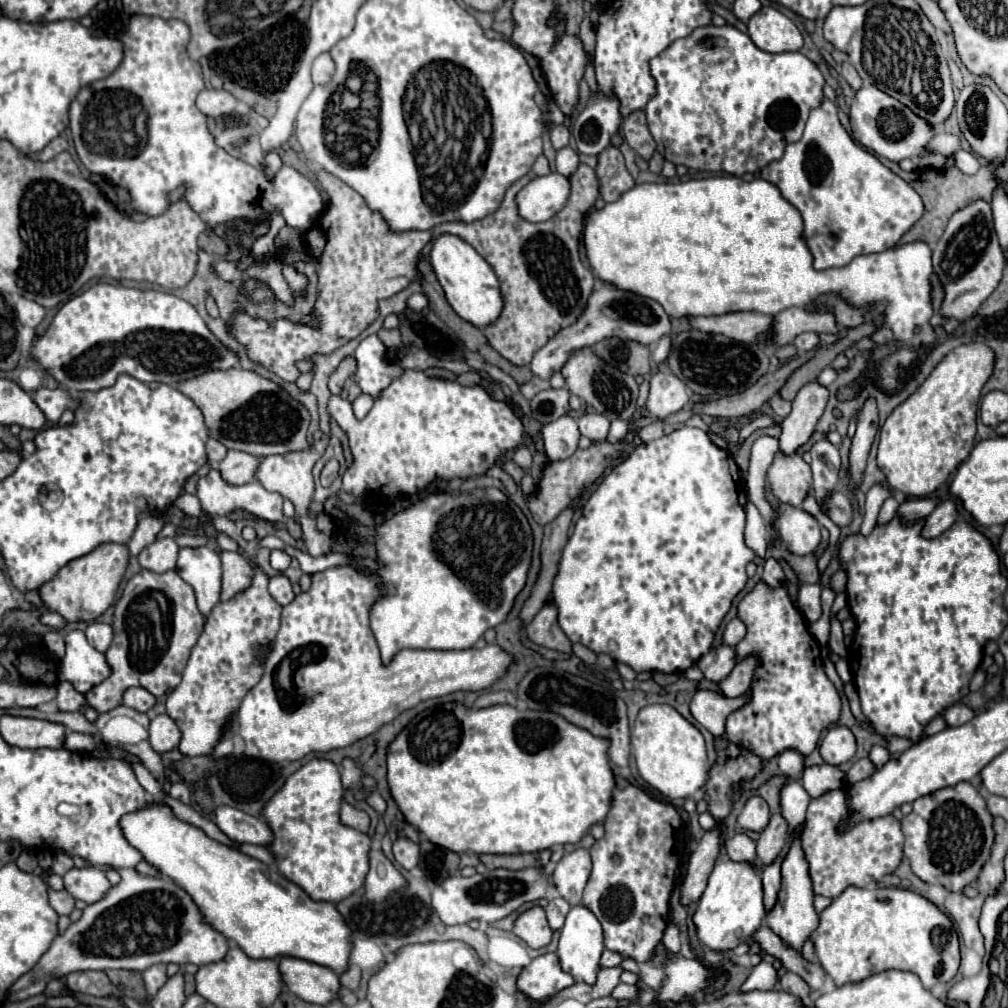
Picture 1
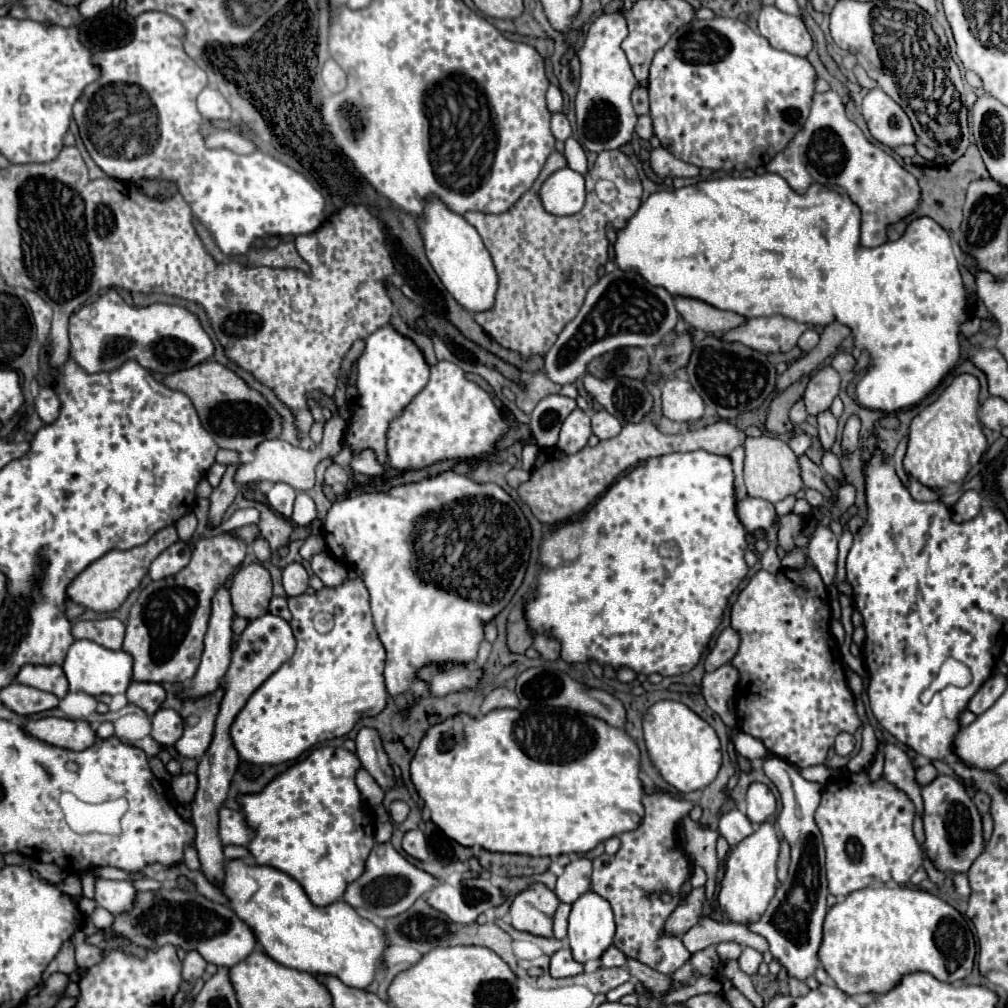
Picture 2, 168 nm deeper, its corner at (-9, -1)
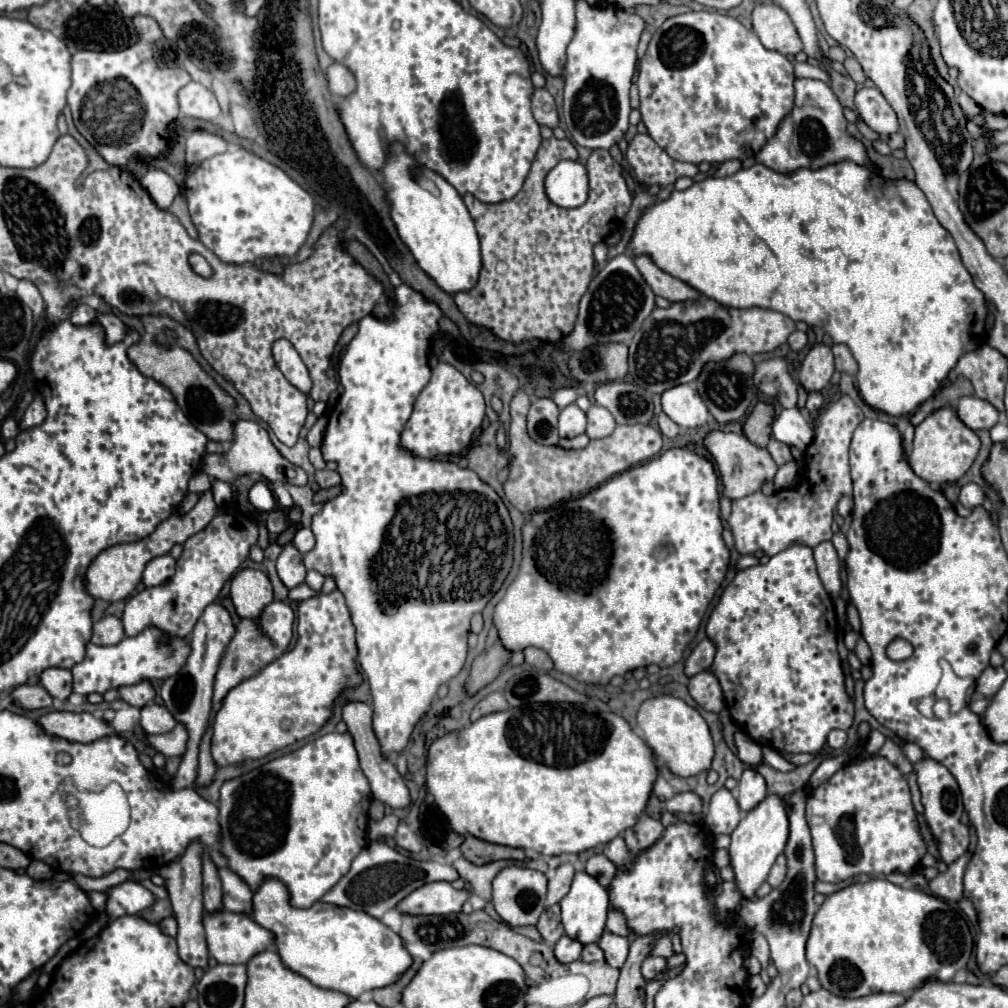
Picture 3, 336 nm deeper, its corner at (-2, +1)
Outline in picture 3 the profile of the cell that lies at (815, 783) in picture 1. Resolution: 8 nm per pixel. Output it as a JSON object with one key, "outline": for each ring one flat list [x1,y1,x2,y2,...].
{"outline":[[768,746,764,748,764,760,766,760,768,766,772,766,772,768,776,768,780,772,792,772,794,770,794,764,786,762,774,748,768,748]]}

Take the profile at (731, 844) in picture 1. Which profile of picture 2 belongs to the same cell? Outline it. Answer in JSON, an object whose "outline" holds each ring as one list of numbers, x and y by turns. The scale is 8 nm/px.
{"outline":[[737,808,725,812,719,818,719,832,729,842,729,846,735,846,737,842,741,842,747,834,751,834,751,830,753,830,753,824]]}

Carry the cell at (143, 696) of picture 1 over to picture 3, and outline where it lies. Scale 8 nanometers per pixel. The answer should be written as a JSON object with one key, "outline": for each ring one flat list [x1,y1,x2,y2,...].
{"outline":[[142,680,132,686,122,686,118,692,122,700,126,700,130,706,136,706,136,708,144,708,156,696,156,690,148,680]]}

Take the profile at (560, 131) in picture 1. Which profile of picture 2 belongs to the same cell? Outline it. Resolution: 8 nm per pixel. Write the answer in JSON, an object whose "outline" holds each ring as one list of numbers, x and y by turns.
{"outline":[[563,112,551,114,551,132,557,140,567,140,571,136,571,124]]}

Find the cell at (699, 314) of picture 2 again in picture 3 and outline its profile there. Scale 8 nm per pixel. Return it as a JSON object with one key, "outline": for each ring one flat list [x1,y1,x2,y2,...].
{"outline":[[636,256,634,262,656,296,666,298,668,302,688,302,688,300,698,302,700,300,700,294,694,288,690,288,682,280,672,278,670,274,662,272,648,256]]}

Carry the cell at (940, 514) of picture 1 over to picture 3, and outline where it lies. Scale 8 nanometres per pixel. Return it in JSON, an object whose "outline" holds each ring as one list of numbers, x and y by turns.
{"outline":[[974,482,964,484,962,490,960,490,958,500,960,500,960,504,962,504,964,508,976,508,976,506,980,506,982,500,984,500,984,490,982,490,978,484,974,484]]}

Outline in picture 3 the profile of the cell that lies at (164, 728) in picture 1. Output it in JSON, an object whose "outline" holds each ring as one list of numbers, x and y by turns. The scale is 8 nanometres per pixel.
{"outline":[[148,704,142,708,140,726,146,734,164,734,176,726,176,720,172,720,172,714,164,706]]}

